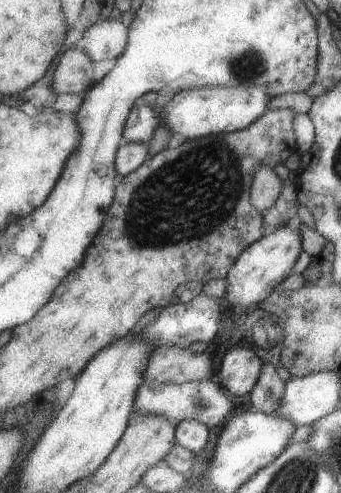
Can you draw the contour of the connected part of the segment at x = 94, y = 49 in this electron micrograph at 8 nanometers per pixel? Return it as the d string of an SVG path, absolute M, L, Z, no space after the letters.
M116 16L84 30L86 44L84 49L94 61L118 59L125 51L129 42L129 27L126 27Z

